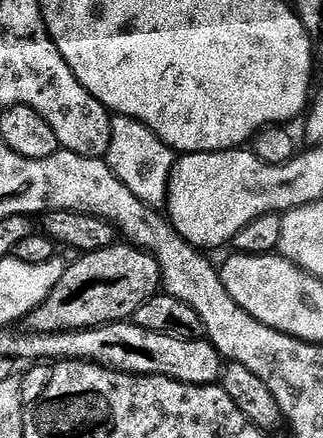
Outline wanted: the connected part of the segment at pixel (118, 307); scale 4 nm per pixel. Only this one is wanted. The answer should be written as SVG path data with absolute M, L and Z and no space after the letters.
M131 245L89 251L65 266L62 281L54 285L50 297L38 309L28 314L26 327L34 333L54 333L122 323L131 320L132 314L157 295L161 287L160 266L149 251Z

